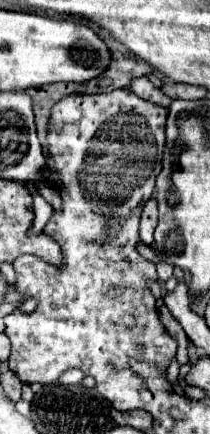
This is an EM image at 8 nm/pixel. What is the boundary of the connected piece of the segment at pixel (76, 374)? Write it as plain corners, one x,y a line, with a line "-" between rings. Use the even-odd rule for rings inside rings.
68,369
66,373
62,373
60,377
60,384
63,385
76,385
82,382
84,373
80,369

